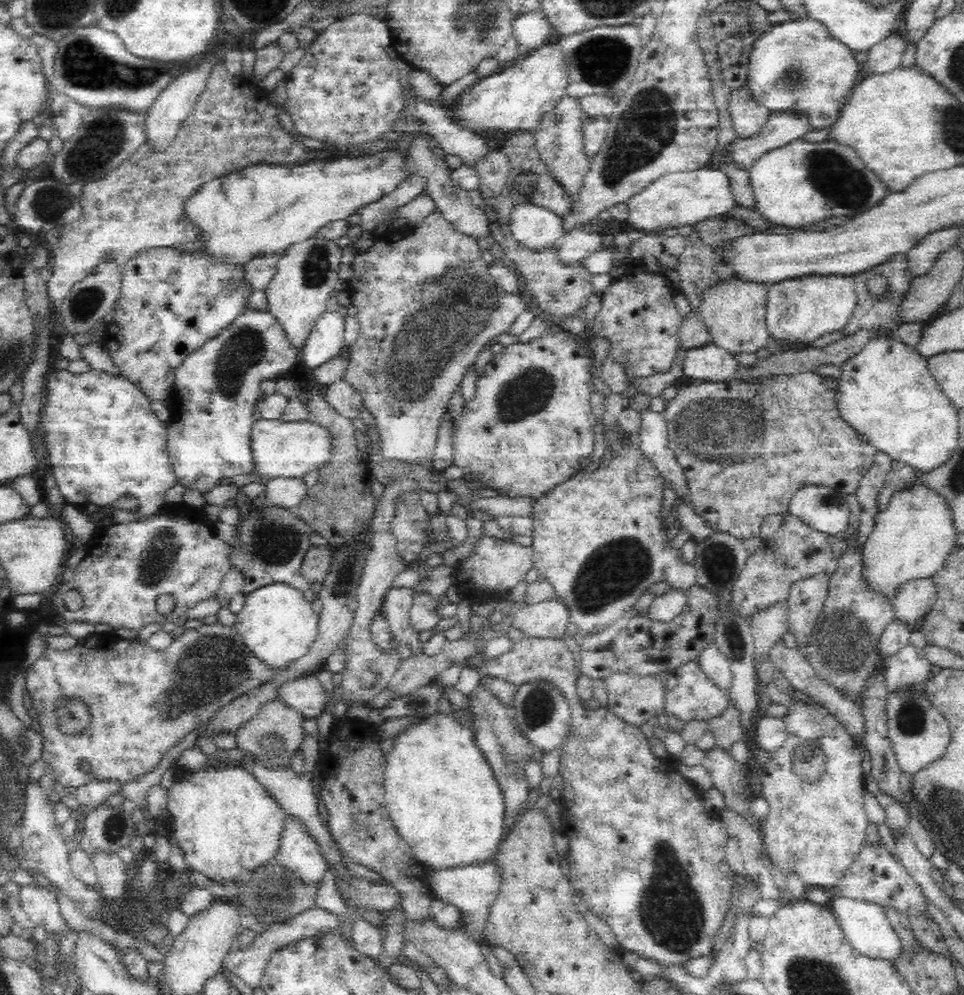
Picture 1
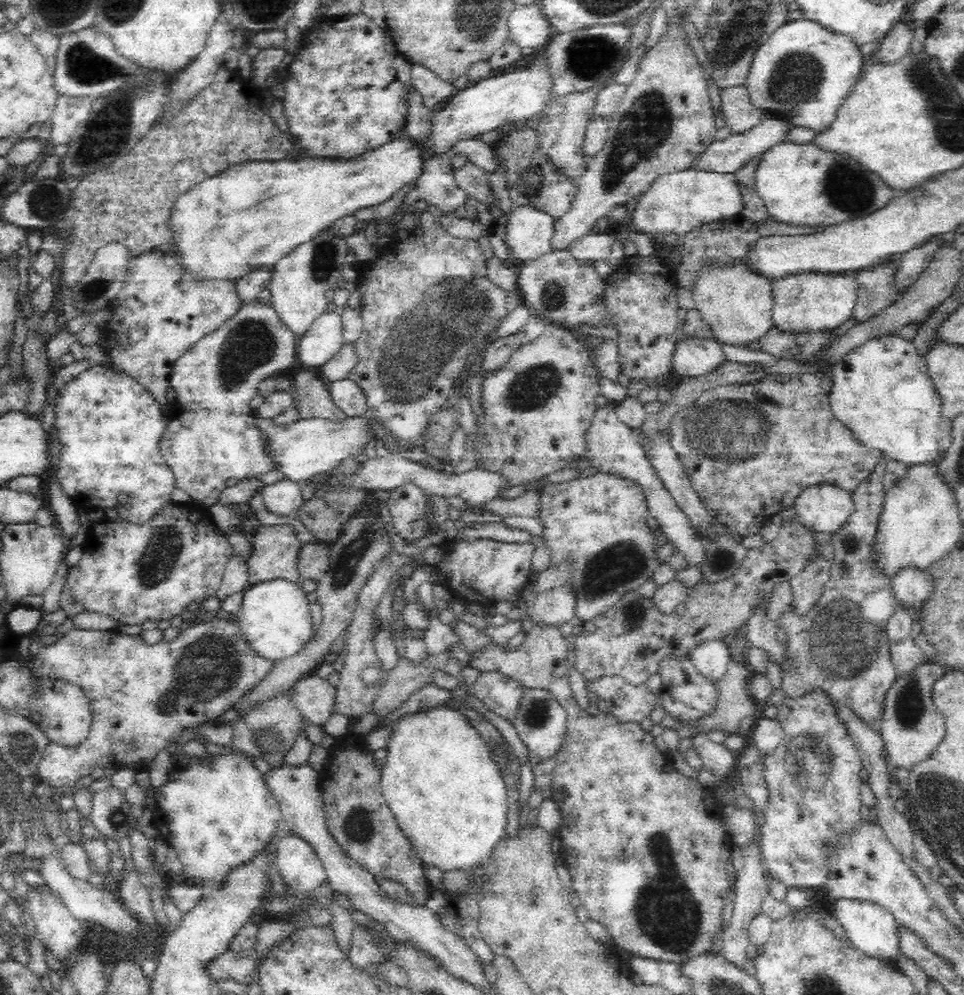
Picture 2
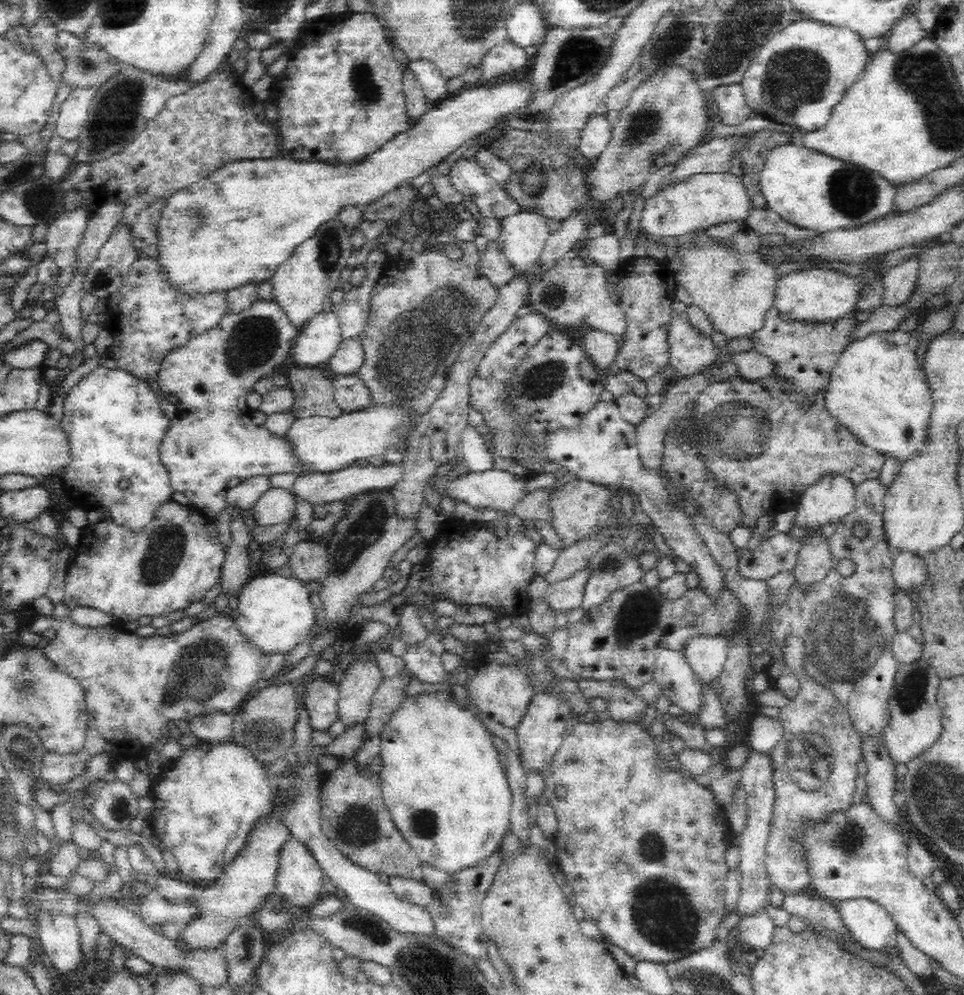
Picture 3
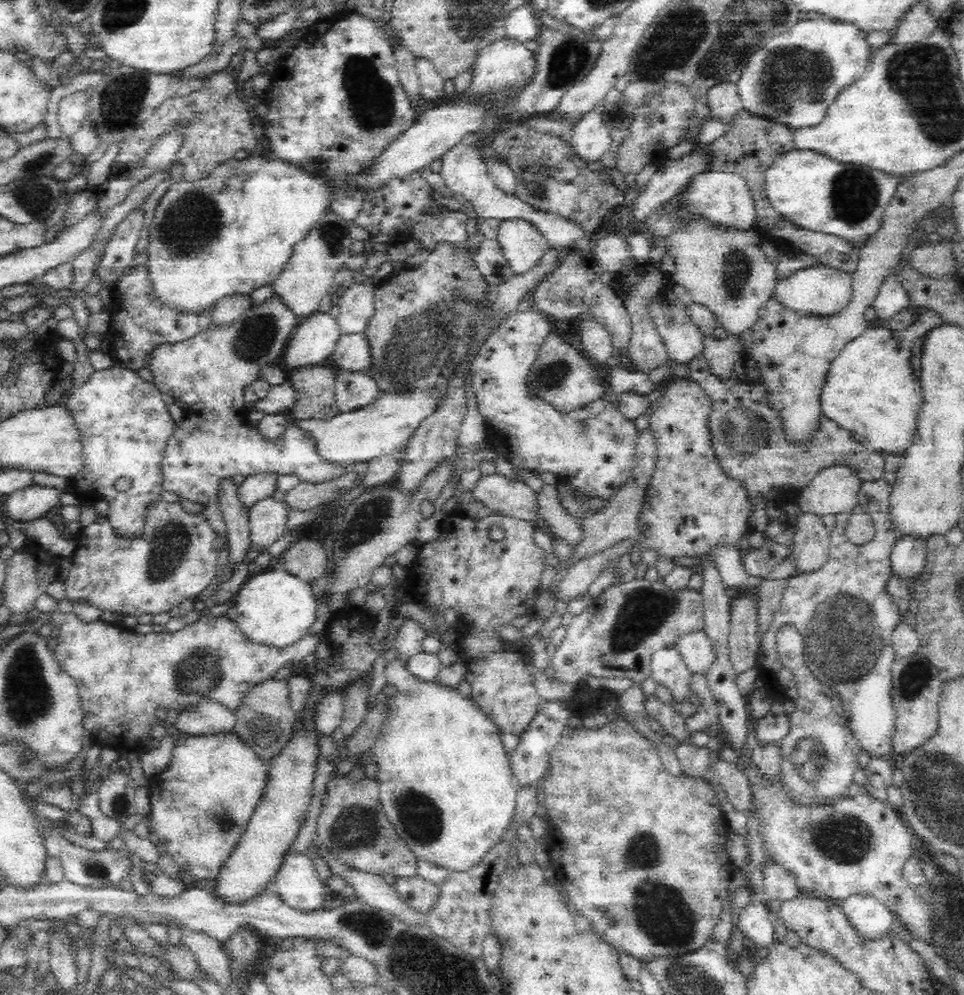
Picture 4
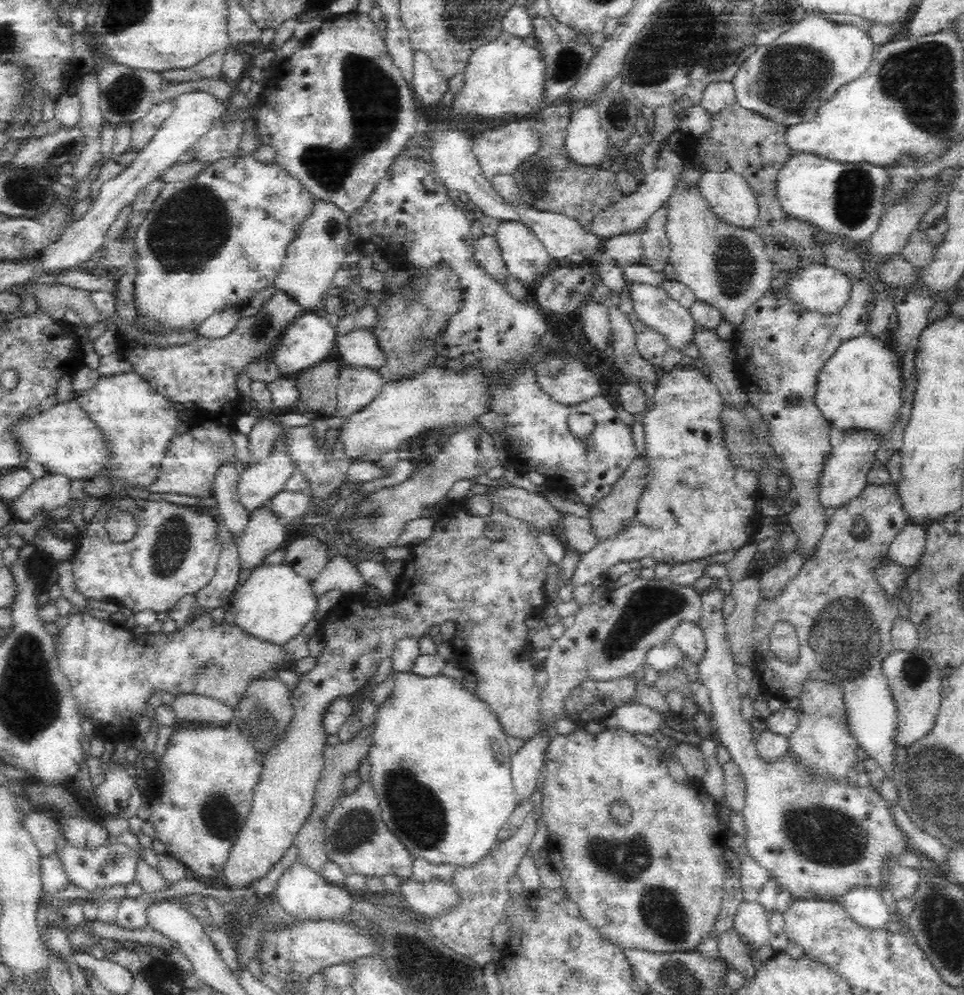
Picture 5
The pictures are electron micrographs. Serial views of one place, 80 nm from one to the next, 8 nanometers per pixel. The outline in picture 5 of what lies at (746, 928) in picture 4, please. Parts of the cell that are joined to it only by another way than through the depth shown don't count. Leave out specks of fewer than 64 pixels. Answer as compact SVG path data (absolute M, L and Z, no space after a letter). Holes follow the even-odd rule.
M757 900L743 901L732 918L732 928L748 942L759 947L768 945L773 936L770 930L770 911L762 907Z

